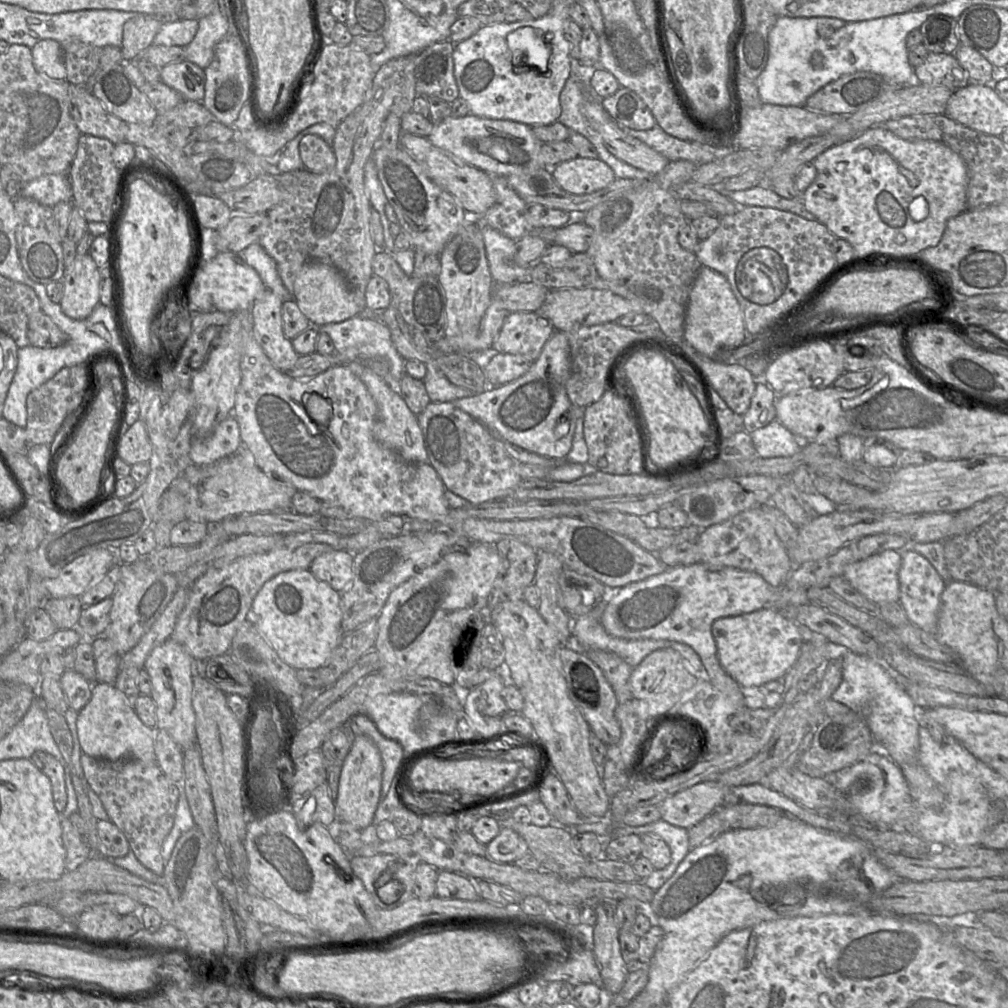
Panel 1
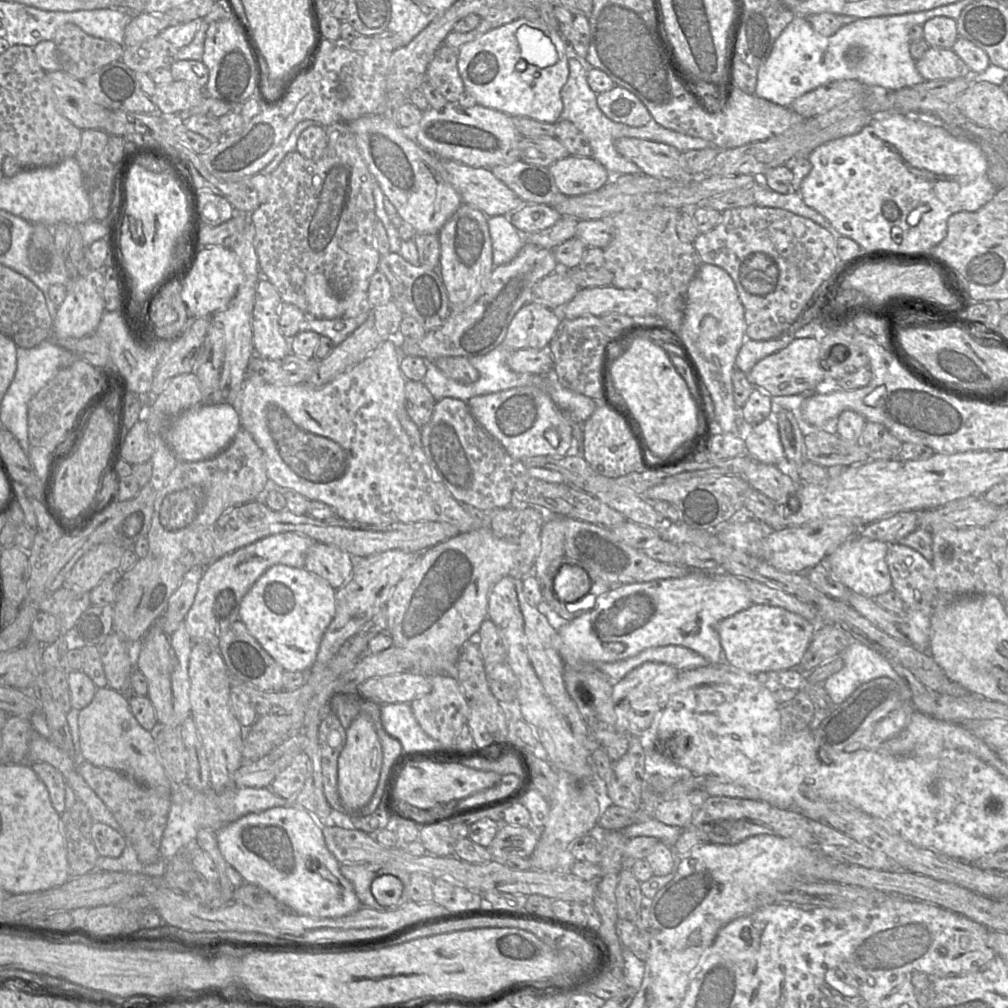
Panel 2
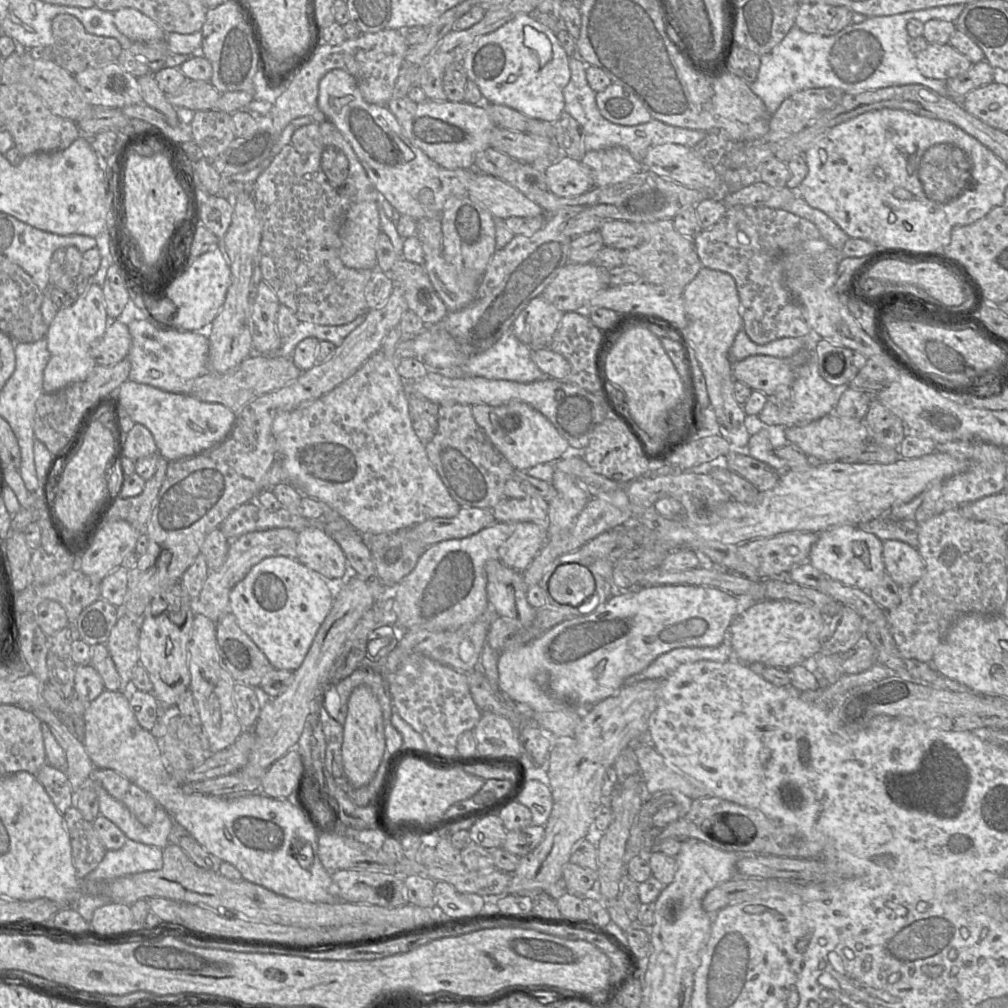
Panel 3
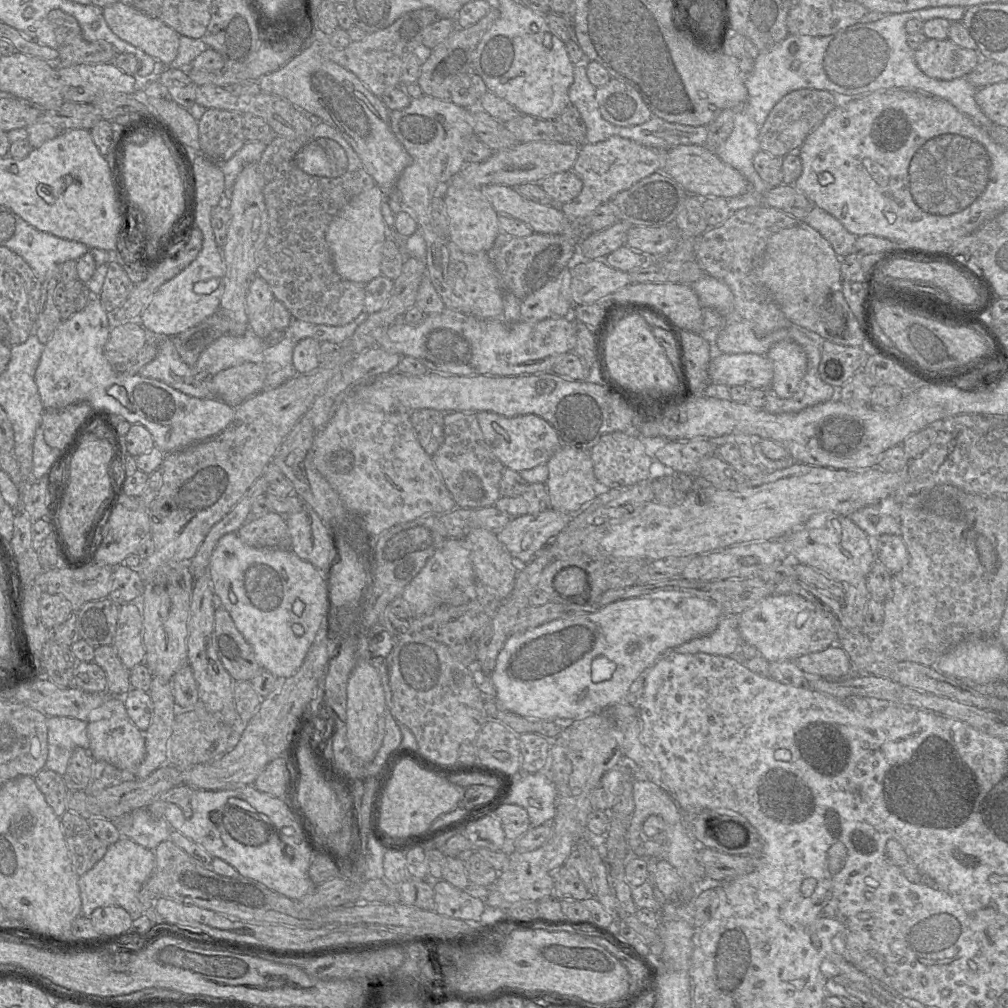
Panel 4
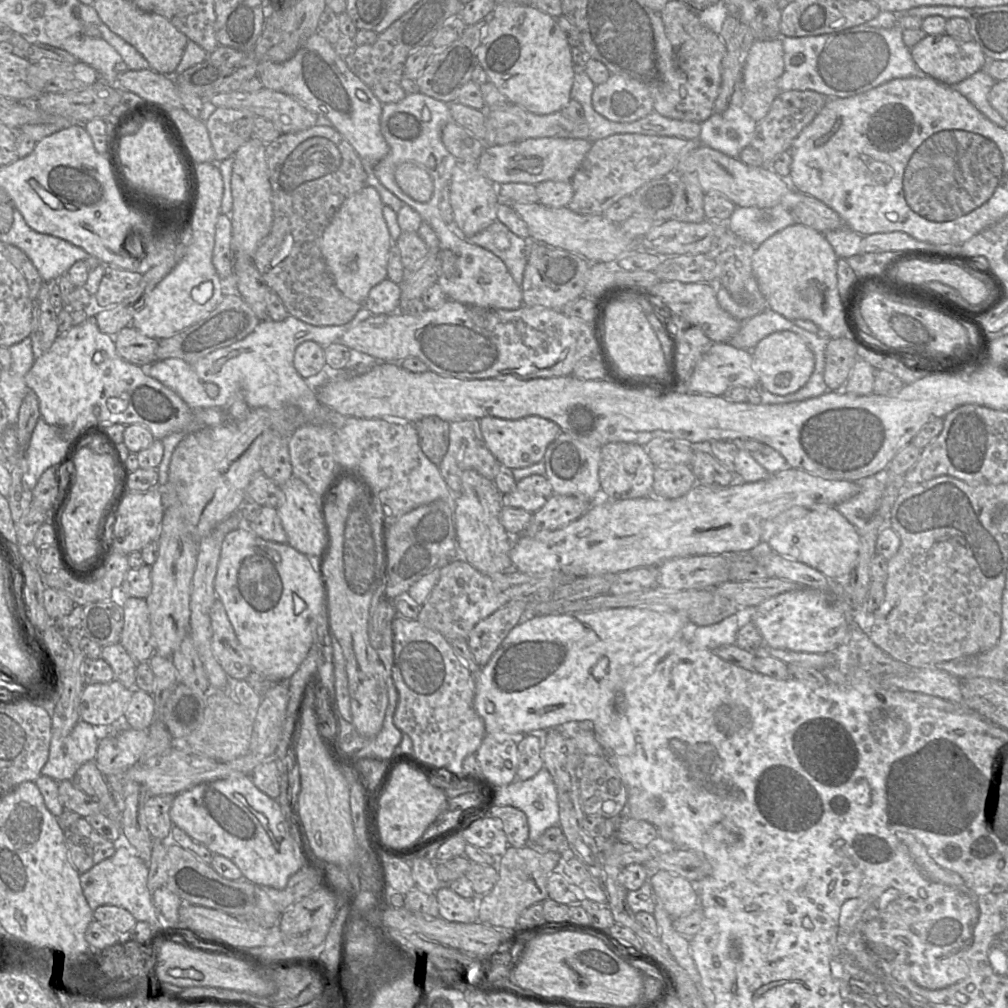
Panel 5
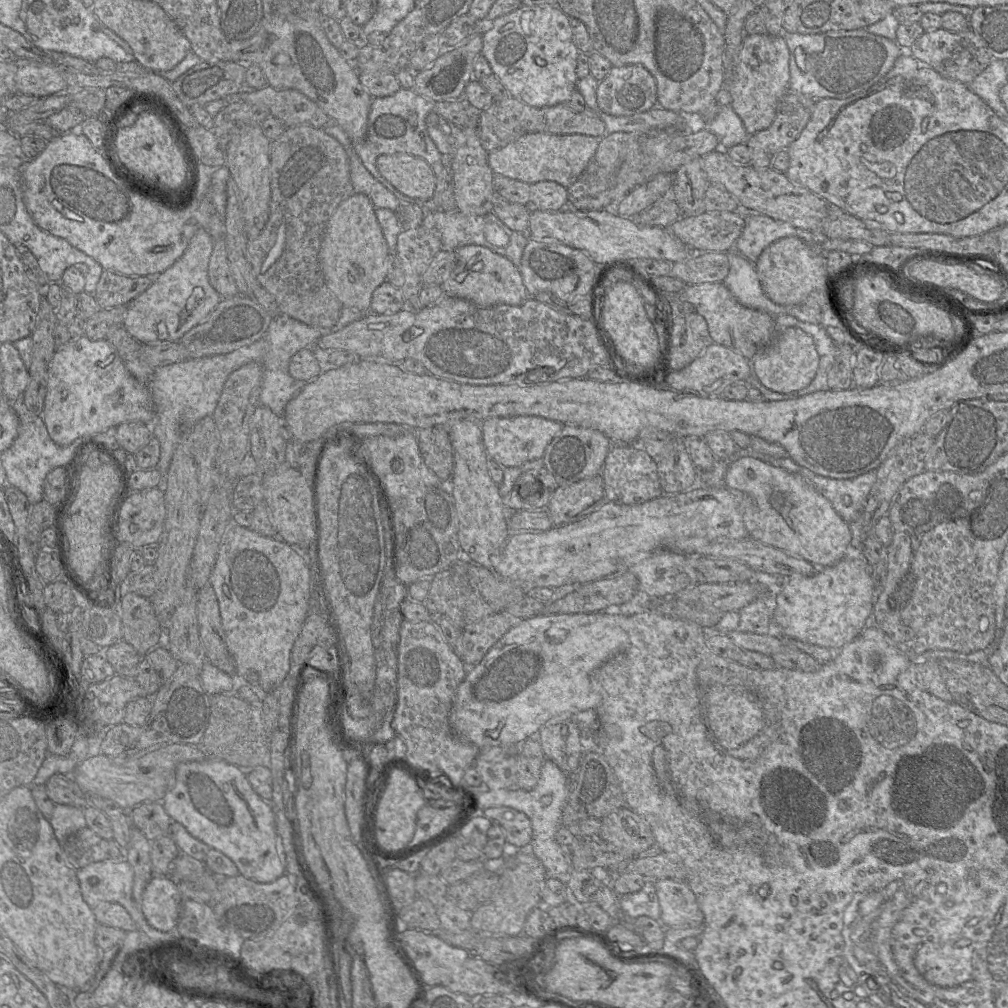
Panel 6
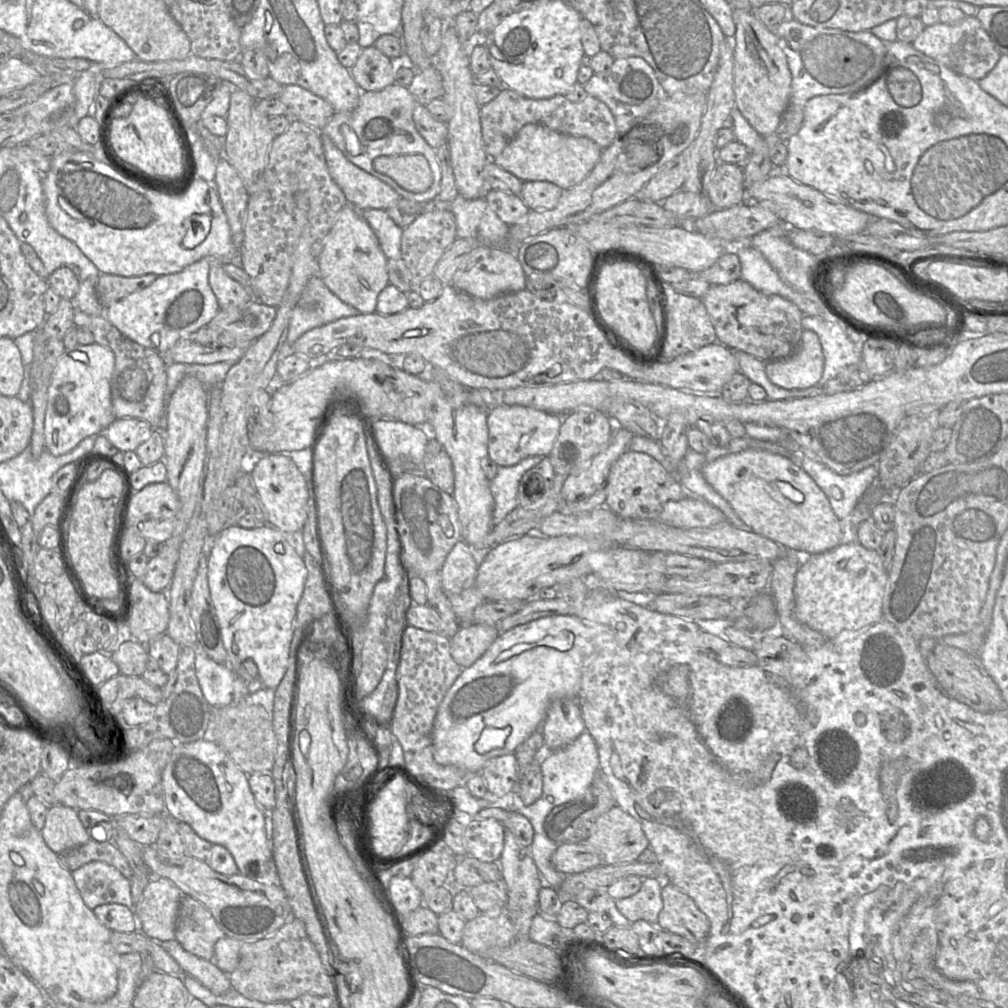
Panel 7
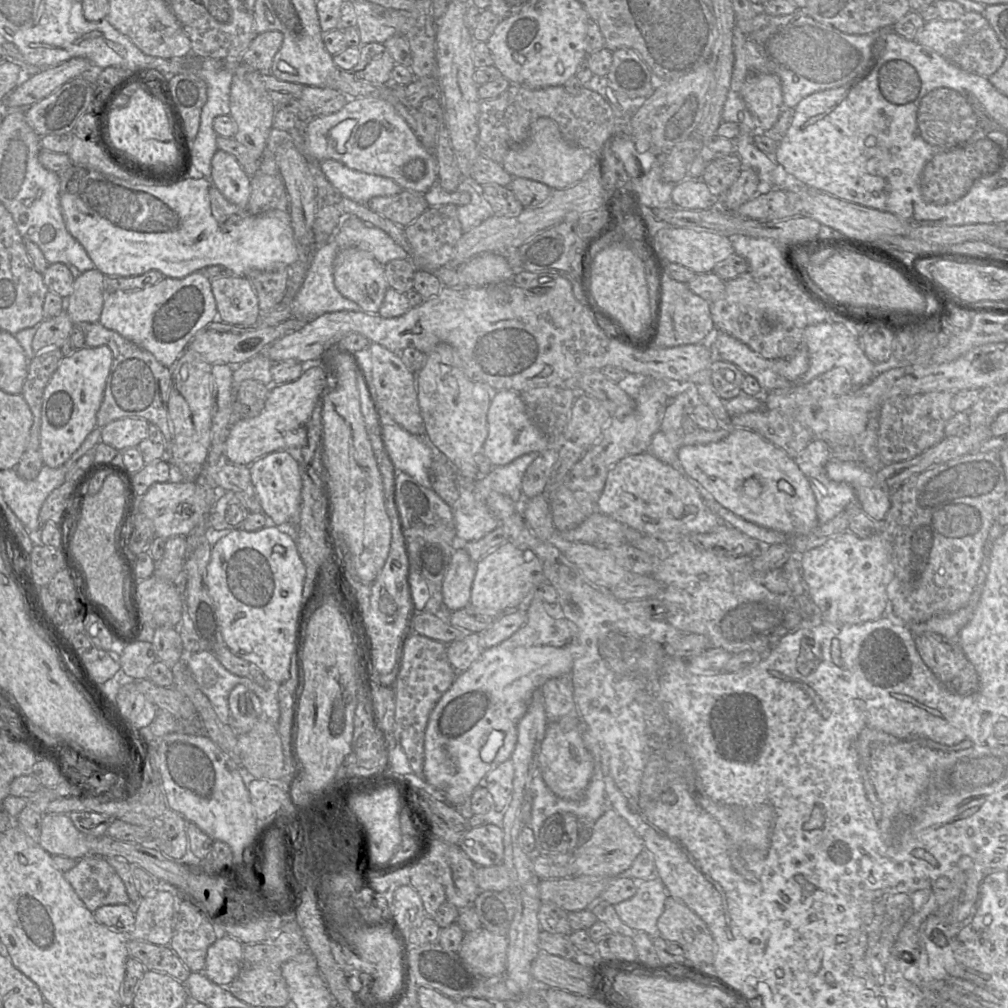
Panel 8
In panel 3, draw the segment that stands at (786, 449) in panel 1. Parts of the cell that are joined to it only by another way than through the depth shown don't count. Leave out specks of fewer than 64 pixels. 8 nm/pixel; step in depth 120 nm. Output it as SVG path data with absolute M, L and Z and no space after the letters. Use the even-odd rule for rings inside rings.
M759 424L758 431L750 437L746 453L777 471L786 471L786 461L774 453L774 449L790 443L785 436L785 429L786 427L782 426Z

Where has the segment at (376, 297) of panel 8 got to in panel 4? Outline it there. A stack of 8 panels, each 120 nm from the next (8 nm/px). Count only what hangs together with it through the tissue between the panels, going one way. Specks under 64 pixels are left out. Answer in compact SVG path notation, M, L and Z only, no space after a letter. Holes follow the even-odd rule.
M379 186L353 197L330 223L326 242L337 273L344 279L367 284L381 275L382 246L386 239L386 224L381 205L387 193Z

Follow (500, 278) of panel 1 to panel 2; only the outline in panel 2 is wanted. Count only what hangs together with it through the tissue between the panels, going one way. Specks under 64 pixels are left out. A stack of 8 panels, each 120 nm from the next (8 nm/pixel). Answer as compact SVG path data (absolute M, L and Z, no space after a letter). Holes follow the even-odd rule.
M509 215L488 217L488 227L494 267L509 263L522 248L524 236L511 224Z

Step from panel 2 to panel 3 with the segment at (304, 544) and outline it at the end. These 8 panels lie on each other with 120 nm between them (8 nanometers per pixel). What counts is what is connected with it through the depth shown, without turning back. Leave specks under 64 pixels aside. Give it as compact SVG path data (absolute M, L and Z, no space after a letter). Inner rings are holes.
M275 528L265 531L250 532L229 541L229 550L224 564L215 571L210 571L196 601L196 614L201 613L214 623L230 612L229 594L232 588L245 578L251 568L265 558L284 556L297 559L298 533L289 528Z

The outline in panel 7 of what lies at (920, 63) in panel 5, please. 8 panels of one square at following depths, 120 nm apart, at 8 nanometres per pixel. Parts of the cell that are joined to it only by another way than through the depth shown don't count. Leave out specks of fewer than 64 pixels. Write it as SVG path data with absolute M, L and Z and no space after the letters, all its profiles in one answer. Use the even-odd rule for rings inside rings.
M966 16L956 24L938 22L925 26L911 44L916 50L937 60L955 73L976 81L985 77L1001 56L976 16Z

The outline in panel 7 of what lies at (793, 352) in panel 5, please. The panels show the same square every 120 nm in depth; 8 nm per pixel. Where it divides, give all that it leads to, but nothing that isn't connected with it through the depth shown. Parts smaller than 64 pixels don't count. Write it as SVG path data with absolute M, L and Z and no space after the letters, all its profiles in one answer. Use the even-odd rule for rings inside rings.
M803 330L797 350L789 357L766 362L766 375L783 389L806 389L821 378L824 356L816 333Z

